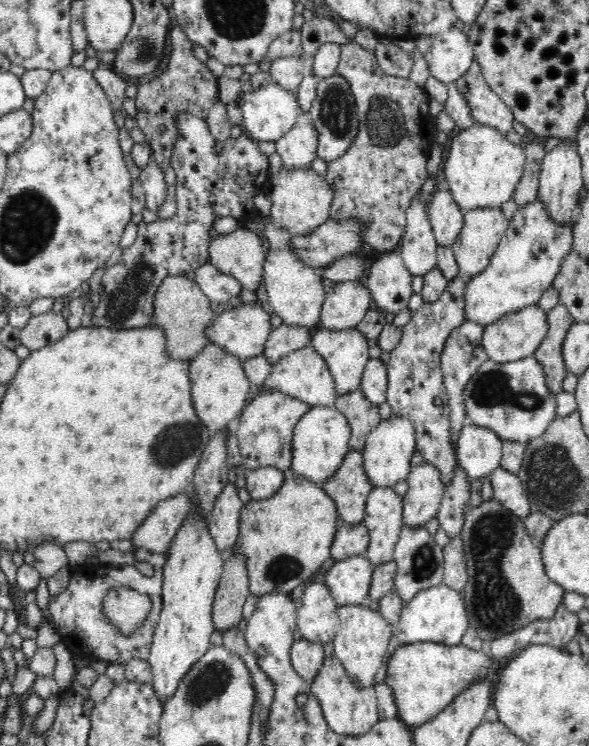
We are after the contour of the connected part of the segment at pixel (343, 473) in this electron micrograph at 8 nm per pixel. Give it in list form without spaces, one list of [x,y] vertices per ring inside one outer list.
[[[349,450],[332,478],[321,485],[336,503],[339,520],[349,524],[363,523],[368,493],[373,486],[363,469],[363,454]]]

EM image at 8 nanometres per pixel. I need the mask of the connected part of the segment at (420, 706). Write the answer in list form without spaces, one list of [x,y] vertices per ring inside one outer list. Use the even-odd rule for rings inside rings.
[[[415,642],[397,647],[388,662],[385,682],[394,693],[399,720],[409,727],[431,721],[468,686],[497,674],[497,662],[484,652],[470,649],[462,643],[456,646],[435,642]]]

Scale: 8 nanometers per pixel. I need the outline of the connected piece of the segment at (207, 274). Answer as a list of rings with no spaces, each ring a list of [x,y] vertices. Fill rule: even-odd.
[[[210,262],[194,270],[194,277],[196,284],[210,301],[226,304],[228,300],[238,297],[243,291],[236,278],[222,273]]]

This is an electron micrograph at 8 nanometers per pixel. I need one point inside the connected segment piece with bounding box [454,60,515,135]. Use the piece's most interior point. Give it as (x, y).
(487, 108)

